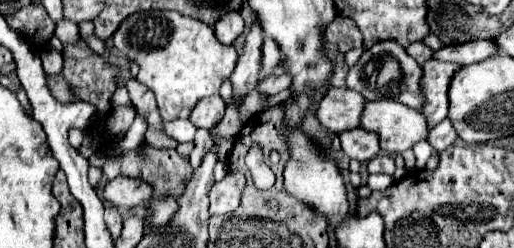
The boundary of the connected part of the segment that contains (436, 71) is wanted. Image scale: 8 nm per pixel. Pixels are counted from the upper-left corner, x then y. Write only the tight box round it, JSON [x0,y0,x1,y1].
[421,60,461,126]

